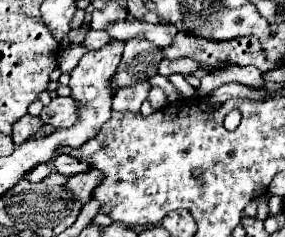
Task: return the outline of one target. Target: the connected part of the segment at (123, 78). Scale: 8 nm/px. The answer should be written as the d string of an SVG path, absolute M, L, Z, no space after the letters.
M144 36L126 40L122 62L114 76L116 88L140 84L140 82L146 82L148 78L156 76L160 60L162 60L160 48L150 44Z

